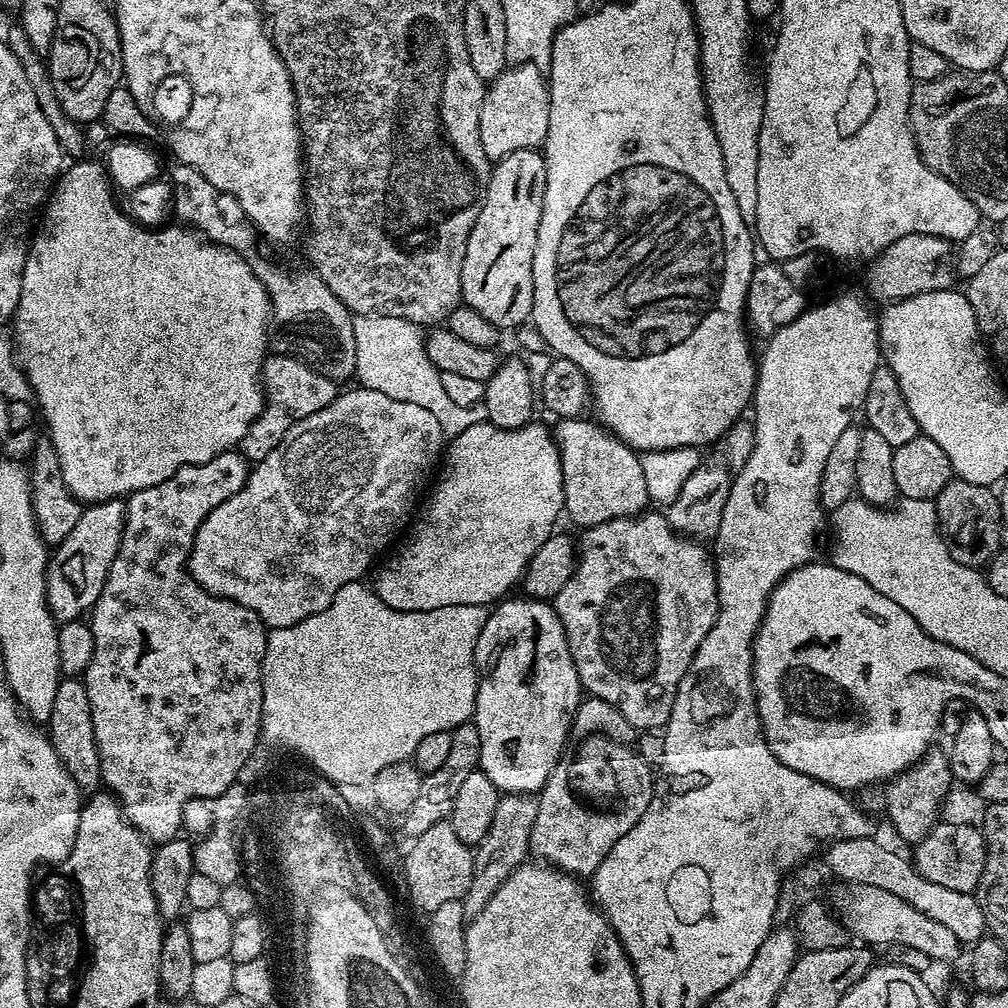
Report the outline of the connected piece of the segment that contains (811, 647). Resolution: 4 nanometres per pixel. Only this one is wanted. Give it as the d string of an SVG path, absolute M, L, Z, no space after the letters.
M819 562L803 564L801 568L795 568L789 576L780 580L778 586L770 594L768 605L764 611L764 617L760 623L760 629L752 640L752 689L756 695L756 709L760 715L760 725L764 731L766 742L770 746L770 750L776 755L778 762L790 766L790 770L798 770L818 782L829 784L831 788L841 790L849 790L848 788L857 790L867 784L887 782L893 776L897 776L898 773L906 771L912 764L919 764L924 755L928 753L928 749L933 747L935 740L932 739L938 736L940 732L940 719L942 718L942 710L946 710L946 702L956 700L956 692L964 692L964 680L996 680L996 676L992 676L993 672L994 670L982 666L982 662L970 658L970 654L966 654L962 650L954 650L954 646L946 646L946 642L938 642L934 638L930 638L930 634L926 634L926 630L922 630L922 626L918 626L918 622L914 618L910 618L910 614L906 614L906 610L902 610L902 606L898 606L898 602L890 602L890 598L886 598L886 594L878 594L878 590L874 590L874 586L870 586L870 582L866 582L862 578L858 578L858 574L850 574L830 562L824 562L824 564L819 564Z

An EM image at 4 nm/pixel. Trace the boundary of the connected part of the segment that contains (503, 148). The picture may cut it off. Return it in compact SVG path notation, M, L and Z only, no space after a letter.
M512 64L487 85L480 111L482 150L495 162L516 150L539 149L548 136L550 94L541 65Z

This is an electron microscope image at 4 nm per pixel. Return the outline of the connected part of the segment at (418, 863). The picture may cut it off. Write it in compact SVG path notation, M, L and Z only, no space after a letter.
M439 820L430 830L411 841L412 849L403 857L404 880L407 899L416 903L424 914L438 910L445 902L463 900L472 881L474 867L473 849L458 834L448 820Z

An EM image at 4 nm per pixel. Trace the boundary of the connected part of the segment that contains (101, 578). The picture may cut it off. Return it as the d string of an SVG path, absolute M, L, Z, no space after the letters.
M123 499L87 505L81 511L74 530L70 530L70 534L66 534L66 538L55 545L48 561L48 571L44 573L44 581L48 609L60 624L81 619L98 602L102 586L106 586L106 574L110 574L110 566L118 554L124 533L125 511Z

